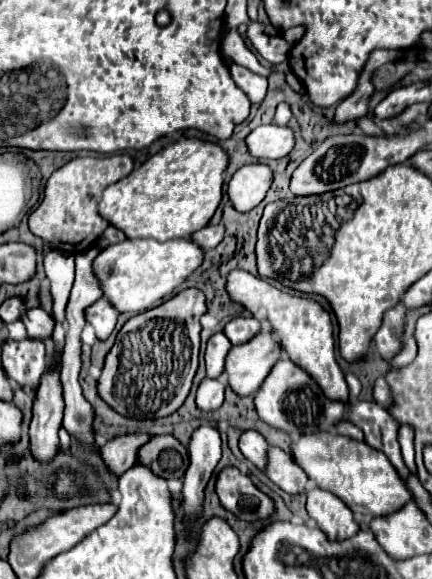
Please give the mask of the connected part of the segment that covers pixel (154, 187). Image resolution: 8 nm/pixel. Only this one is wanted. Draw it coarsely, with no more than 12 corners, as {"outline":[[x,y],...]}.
{"outline":[[180,139],[108,185],[128,239],[190,237],[220,205],[228,157]]}

